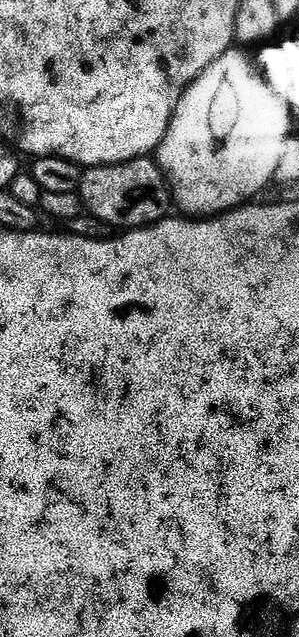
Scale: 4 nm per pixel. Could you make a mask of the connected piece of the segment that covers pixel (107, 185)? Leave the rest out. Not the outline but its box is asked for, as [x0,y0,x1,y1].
[79,158,174,230]

